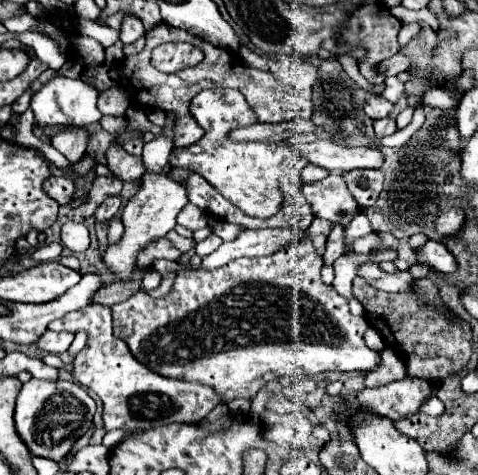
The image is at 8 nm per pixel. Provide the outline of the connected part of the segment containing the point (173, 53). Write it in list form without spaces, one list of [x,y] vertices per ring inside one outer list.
[[[170,42],[155,49],[152,65],[162,72],[178,72],[186,66],[194,66],[202,60],[202,52],[186,42]]]

